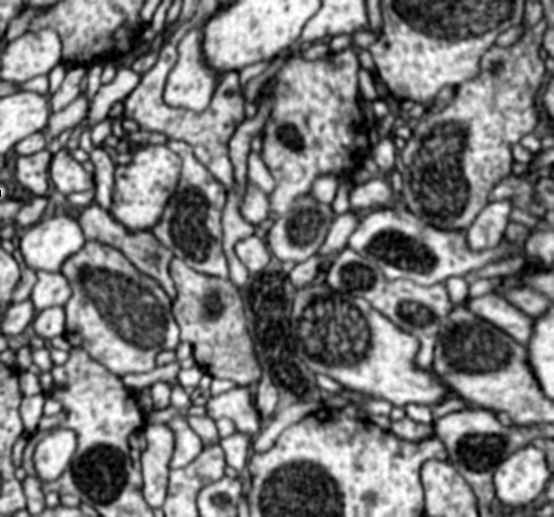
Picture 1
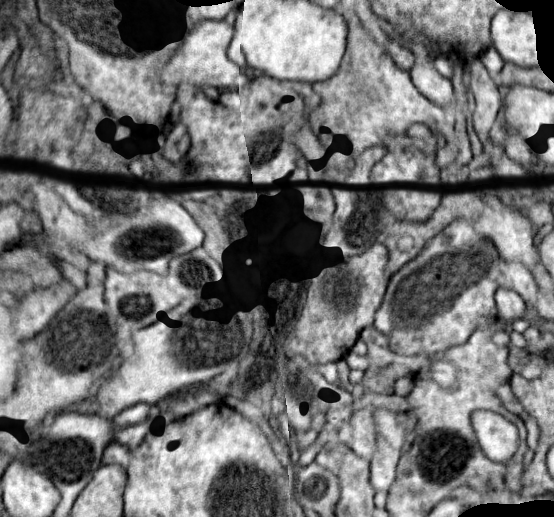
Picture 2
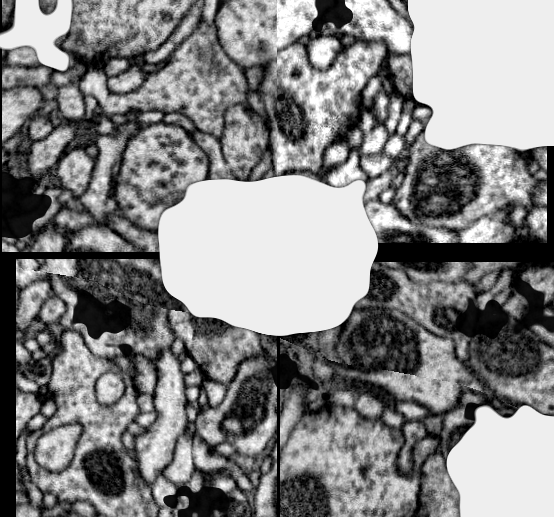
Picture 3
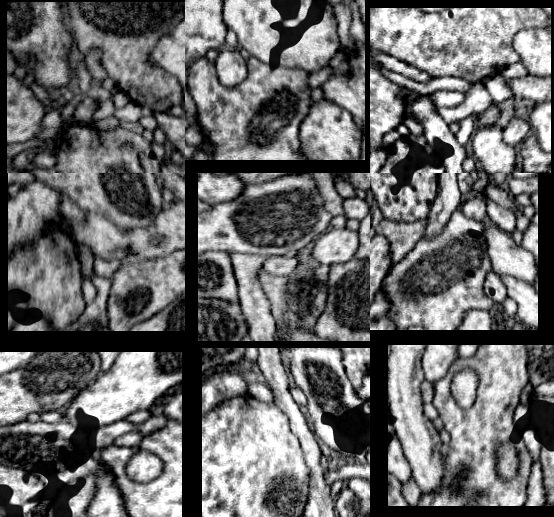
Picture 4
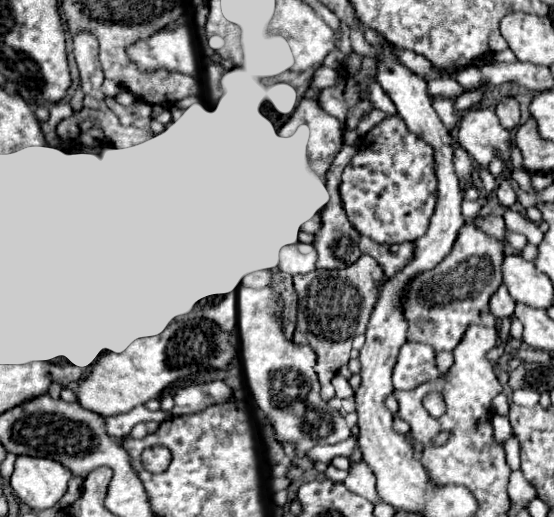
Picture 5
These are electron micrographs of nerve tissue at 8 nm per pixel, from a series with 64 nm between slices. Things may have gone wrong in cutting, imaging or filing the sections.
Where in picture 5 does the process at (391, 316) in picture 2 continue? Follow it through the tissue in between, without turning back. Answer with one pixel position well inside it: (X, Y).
(439, 304)

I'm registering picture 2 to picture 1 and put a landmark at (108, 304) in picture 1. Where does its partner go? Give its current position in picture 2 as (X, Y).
(450, 288)

